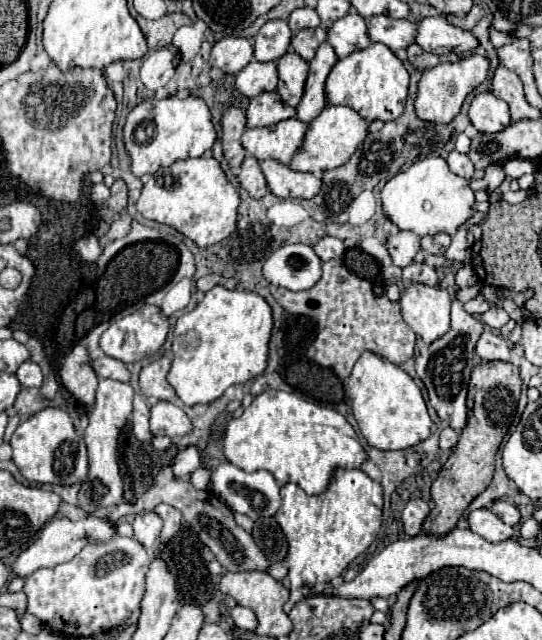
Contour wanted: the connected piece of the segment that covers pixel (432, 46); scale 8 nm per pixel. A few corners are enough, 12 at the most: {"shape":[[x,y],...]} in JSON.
{"shape":[[445,16],[421,18],[415,44],[439,56],[477,48],[471,32]]}

